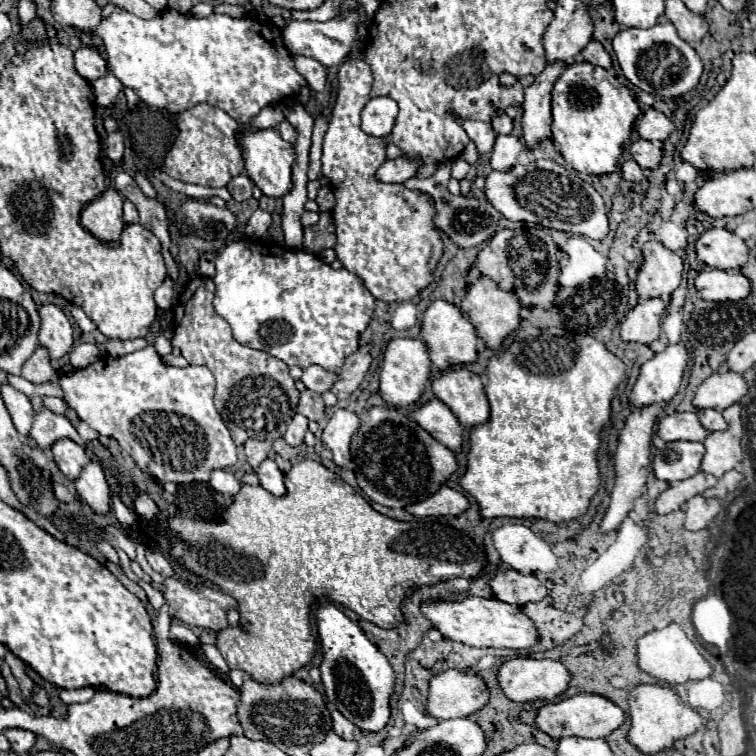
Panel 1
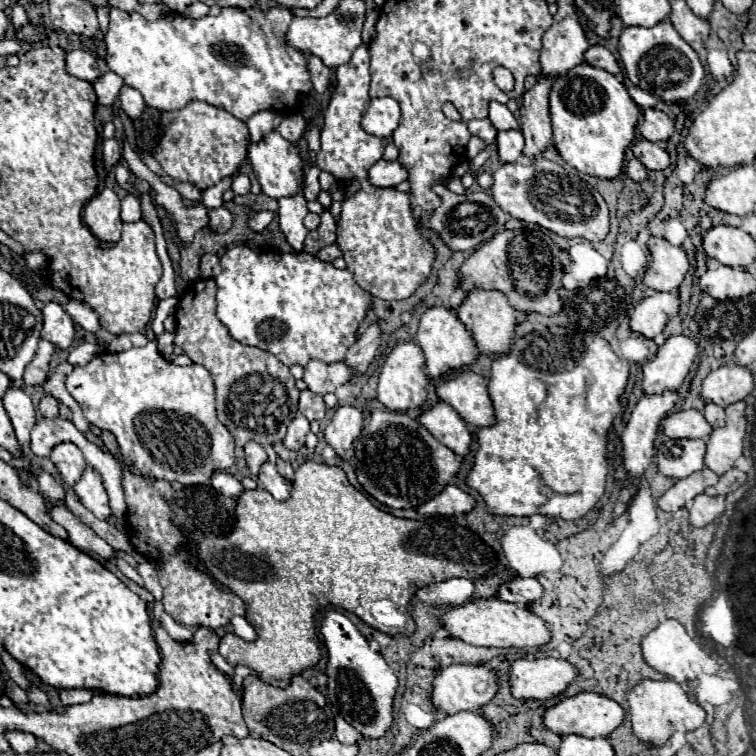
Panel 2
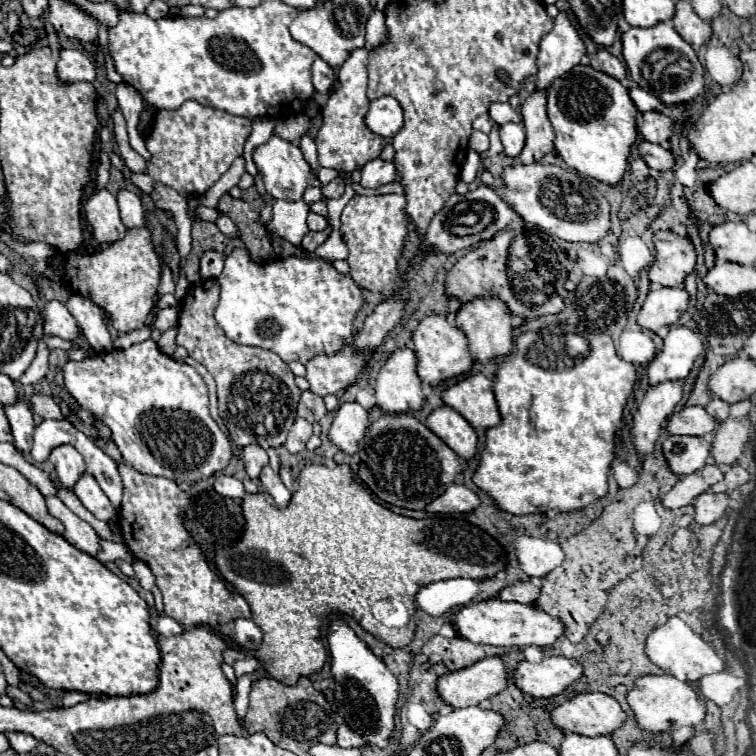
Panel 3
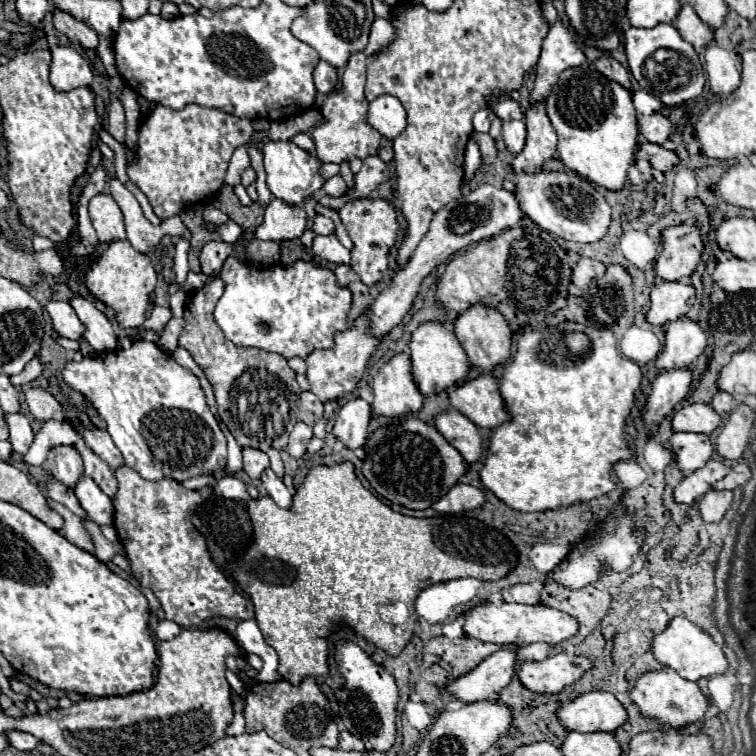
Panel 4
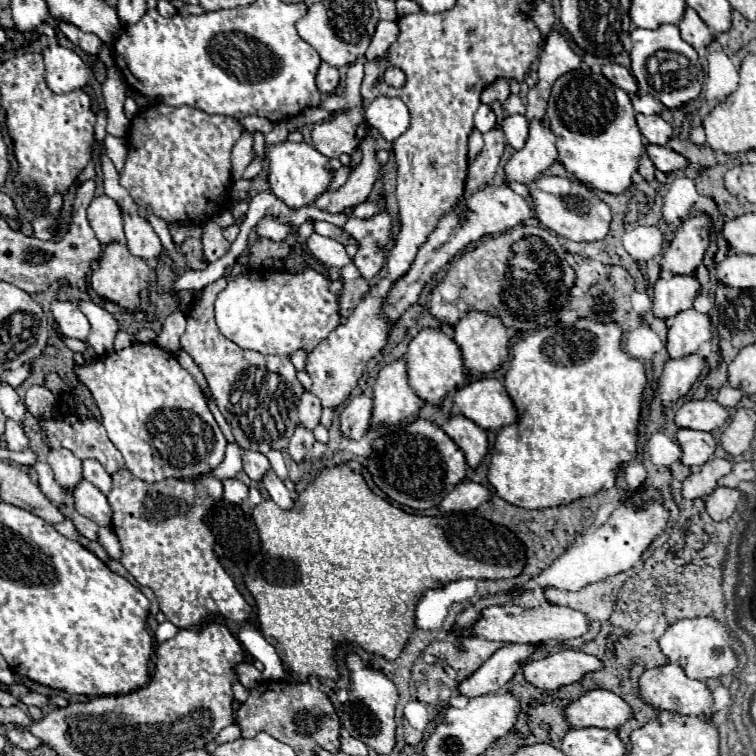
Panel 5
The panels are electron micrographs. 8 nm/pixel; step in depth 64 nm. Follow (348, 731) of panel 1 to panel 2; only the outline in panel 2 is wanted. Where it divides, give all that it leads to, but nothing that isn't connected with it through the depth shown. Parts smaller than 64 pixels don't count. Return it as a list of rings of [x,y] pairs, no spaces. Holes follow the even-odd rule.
[[[336,716],[336,730],[334,736],[342,742],[342,744],[356,744],[360,740],[360,734],[356,732],[356,728],[352,724],[348,724],[342,716]]]

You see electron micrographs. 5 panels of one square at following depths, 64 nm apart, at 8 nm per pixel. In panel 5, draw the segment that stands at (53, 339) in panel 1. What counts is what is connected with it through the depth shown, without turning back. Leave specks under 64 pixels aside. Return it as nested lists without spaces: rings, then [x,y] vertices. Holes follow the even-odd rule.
[[[56,300],[56,302],[52,302],[50,310],[54,314],[54,320],[56,320],[62,336],[86,340],[86,336],[88,336],[88,320],[76,308],[74,302],[58,302]]]

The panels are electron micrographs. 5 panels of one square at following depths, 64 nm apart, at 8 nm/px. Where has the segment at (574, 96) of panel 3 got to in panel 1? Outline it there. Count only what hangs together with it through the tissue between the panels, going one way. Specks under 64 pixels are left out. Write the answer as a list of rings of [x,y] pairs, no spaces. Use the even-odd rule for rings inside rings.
[[[590,62],[570,64],[552,90],[552,140],[574,170],[610,174],[616,170],[622,146],[628,142],[638,114],[636,98],[612,72]]]

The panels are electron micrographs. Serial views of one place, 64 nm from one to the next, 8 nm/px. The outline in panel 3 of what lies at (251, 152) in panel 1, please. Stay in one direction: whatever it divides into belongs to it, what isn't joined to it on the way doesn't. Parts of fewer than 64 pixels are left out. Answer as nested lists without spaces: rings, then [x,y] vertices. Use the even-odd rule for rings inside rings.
[[[272,136],[266,144],[262,146],[256,146],[254,148],[254,164],[258,168],[258,172],[262,174],[264,178],[264,186],[266,186],[266,192],[272,196],[272,198],[284,198],[284,200],[300,200],[304,190],[308,186],[320,186],[318,178],[314,176],[314,172],[310,170],[308,162],[304,160],[300,148],[292,142],[286,142],[282,140],[280,136]]]

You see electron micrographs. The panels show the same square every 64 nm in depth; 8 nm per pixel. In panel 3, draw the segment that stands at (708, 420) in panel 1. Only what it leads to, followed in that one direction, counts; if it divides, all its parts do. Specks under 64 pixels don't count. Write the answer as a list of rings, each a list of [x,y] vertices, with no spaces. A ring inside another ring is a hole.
[[[712,398],[710,400],[710,404],[706,406],[706,412],[716,420],[716,422],[724,422],[726,420],[726,416],[728,416],[728,404],[724,404],[722,400],[716,400],[716,398]]]

